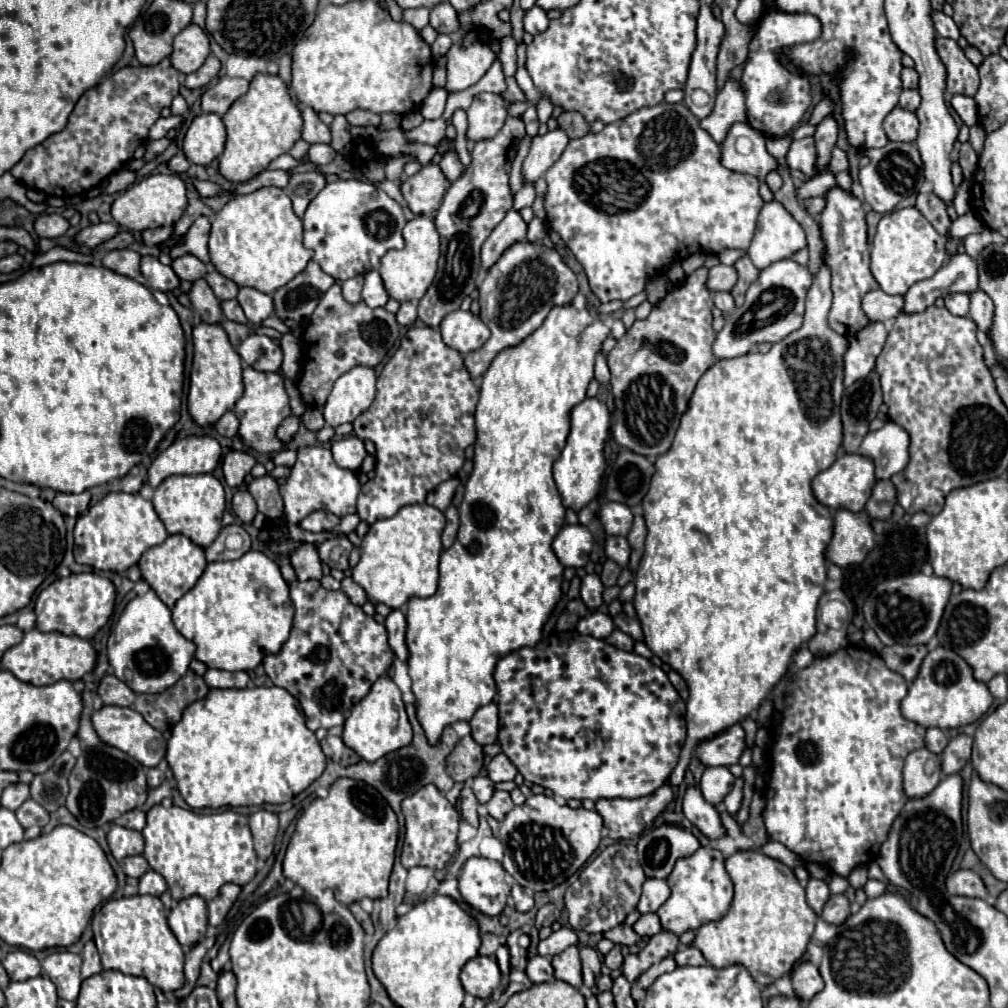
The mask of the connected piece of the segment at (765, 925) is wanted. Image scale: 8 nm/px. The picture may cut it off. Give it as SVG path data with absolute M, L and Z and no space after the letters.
M738 850L730 858L726 858L726 872L730 874L734 882L734 900L730 904L730 910L716 922L706 922L696 930L694 946L704 954L704 958L714 968L726 968L730 964L742 964L748 968L752 978L760 986L768 986L774 980L778 980L782 974L790 972L792 966L802 958L806 952L806 944L812 938L816 914L806 904L806 894L800 882L796 880L794 872L784 866L782 862L766 856L760 850Z

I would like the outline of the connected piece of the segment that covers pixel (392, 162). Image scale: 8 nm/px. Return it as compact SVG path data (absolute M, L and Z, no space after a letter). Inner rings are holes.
M400 156L400 158L390 158L386 162L386 178L388 180L398 180L402 176L402 168L408 164L408 162L414 162L416 158L414 156Z

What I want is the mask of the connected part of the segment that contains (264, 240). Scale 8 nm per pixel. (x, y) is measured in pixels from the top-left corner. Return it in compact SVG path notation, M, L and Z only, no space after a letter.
M274 186L232 198L212 220L208 250L210 262L222 276L264 294L288 284L314 256L302 242L302 220L294 214L290 198Z

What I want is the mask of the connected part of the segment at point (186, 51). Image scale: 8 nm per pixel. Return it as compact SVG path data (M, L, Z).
M190 24L174 38L174 50L170 62L178 72L192 74L204 64L208 54L210 54L208 36L200 26Z

